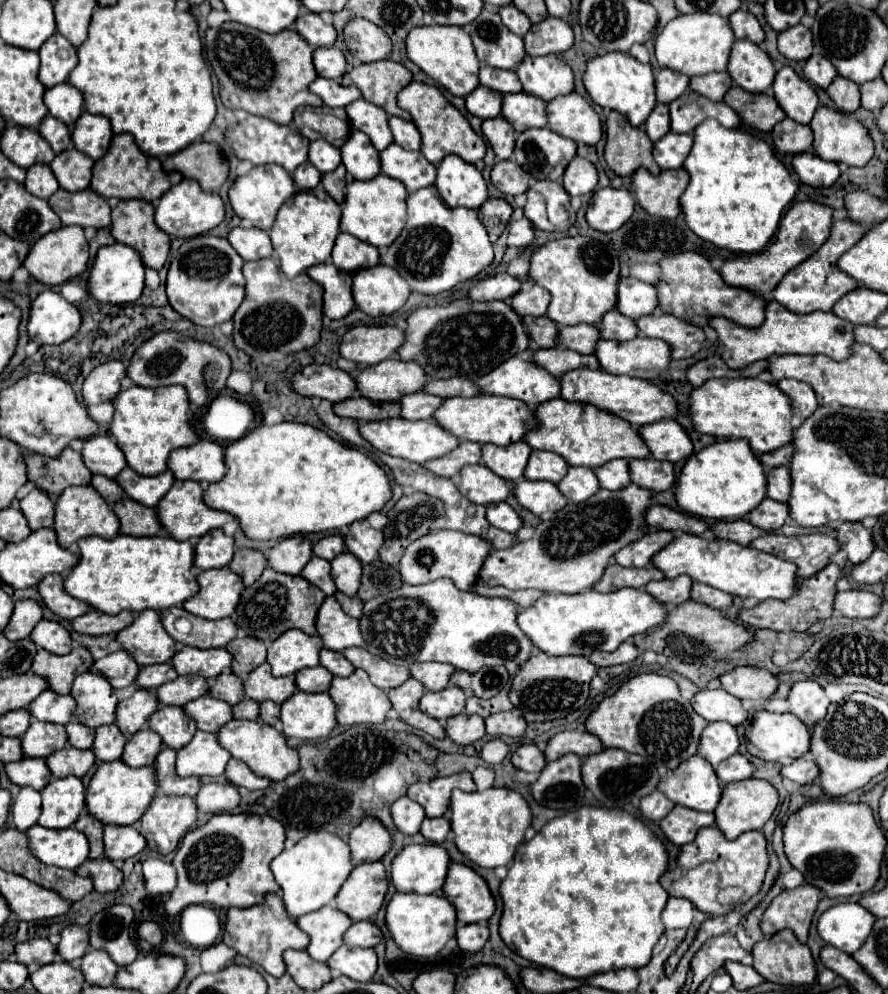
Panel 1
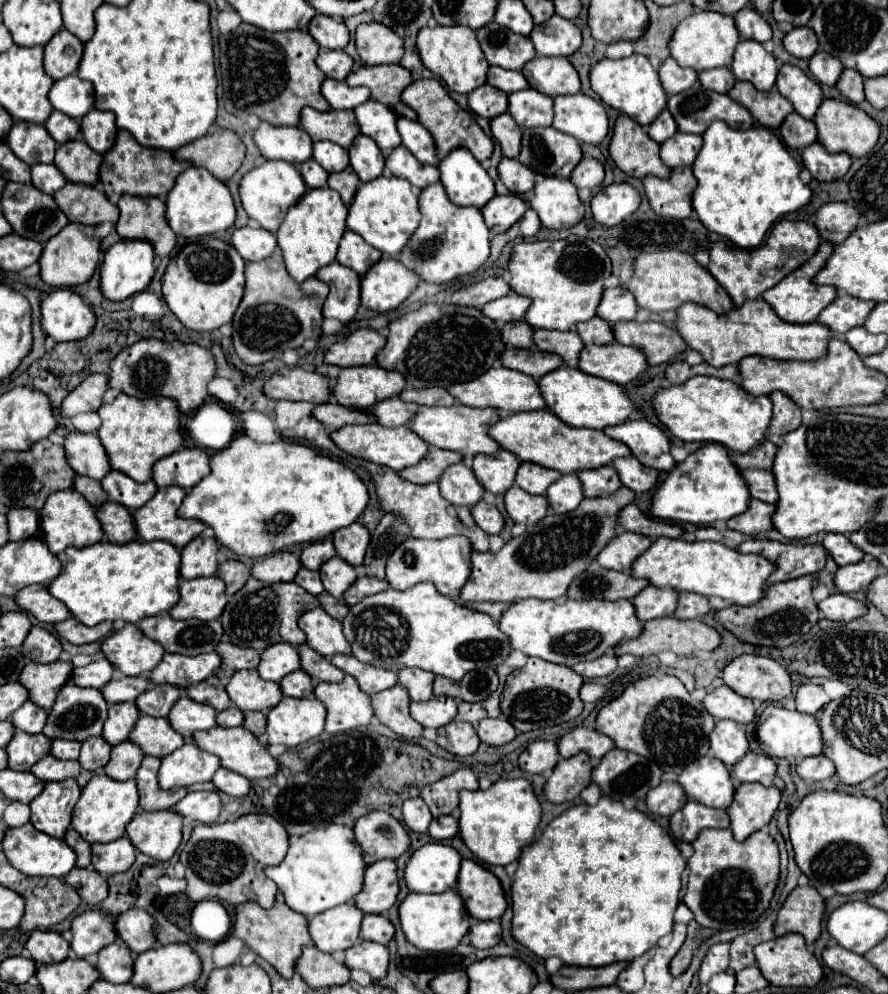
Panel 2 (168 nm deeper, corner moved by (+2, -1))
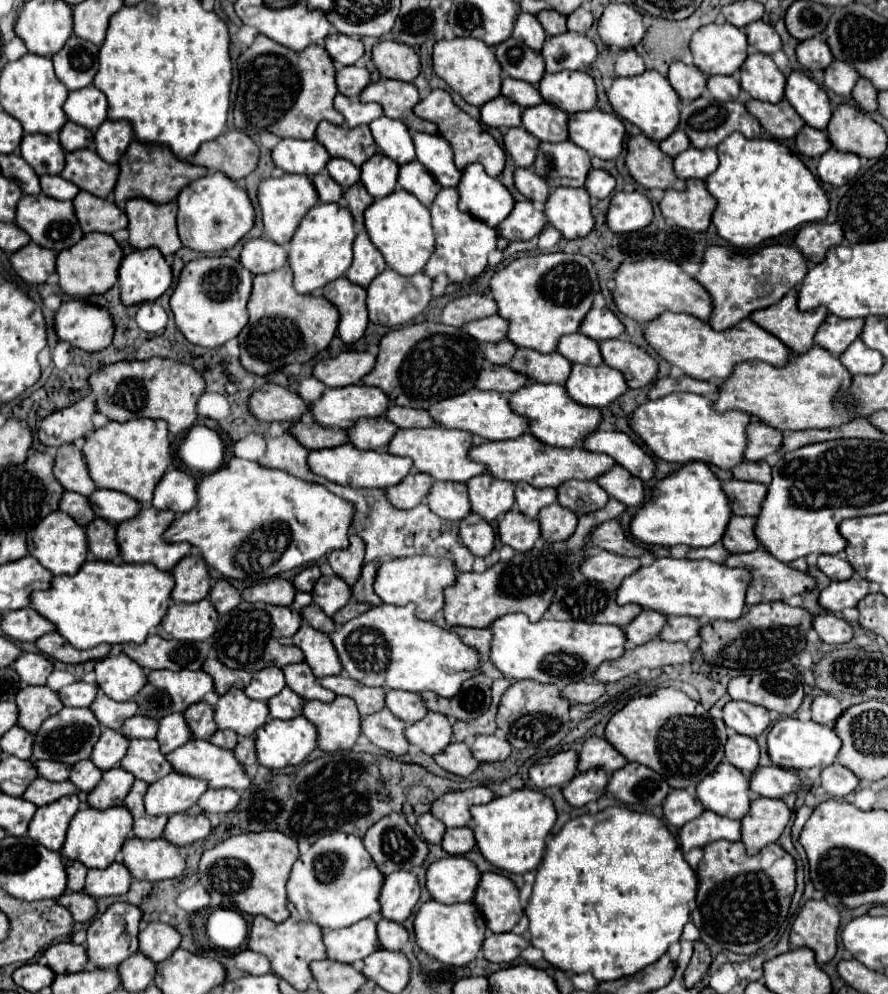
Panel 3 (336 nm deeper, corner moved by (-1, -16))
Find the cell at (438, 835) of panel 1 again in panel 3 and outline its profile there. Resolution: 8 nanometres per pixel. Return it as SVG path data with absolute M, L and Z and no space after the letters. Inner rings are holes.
M468 826L446 830L444 840L442 840L442 848L444 848L448 854L466 854L466 852L470 852L474 846L476 846L474 832L472 832L472 828L468 828Z

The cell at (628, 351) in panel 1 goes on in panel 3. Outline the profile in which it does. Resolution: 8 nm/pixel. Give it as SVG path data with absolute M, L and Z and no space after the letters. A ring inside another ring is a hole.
M574 364L564 388L574 402L590 408L604 408L628 390L622 384L622 374L606 368L606 364L594 368Z

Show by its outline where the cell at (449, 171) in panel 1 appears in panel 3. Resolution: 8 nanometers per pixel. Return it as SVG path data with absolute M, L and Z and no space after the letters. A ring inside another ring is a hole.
M470 164L458 184L460 208L490 226L498 226L514 208L510 190L484 172L482 164Z

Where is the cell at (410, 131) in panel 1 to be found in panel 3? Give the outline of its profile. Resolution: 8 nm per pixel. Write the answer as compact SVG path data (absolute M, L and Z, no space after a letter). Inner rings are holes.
M414 134L416 158L426 166L426 170L442 184L456 188L462 172L454 164L454 152L450 142L446 142L440 134Z

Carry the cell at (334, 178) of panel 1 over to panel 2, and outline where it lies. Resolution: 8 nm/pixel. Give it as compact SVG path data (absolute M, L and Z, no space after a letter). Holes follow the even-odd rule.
M347 167L347 169L339 171L339 173L331 173L327 185L331 189L335 189L341 195L343 203L349 207L351 199L353 199L353 193L355 193L355 189L359 185L359 177L355 177L355 171L351 167Z

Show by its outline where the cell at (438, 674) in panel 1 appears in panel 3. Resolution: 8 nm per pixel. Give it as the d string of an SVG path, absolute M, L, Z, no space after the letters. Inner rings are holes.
M390 690L386 692L386 708L400 718L402 722L418 722L422 716L428 712L426 706L422 704L422 698L414 692L398 692Z

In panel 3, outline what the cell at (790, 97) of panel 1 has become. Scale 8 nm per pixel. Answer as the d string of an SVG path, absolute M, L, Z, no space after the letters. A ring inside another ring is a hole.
M800 70L792 72L786 84L786 100L794 106L794 110L804 118L808 126L826 130L832 118L830 100L824 88L820 88L810 76Z

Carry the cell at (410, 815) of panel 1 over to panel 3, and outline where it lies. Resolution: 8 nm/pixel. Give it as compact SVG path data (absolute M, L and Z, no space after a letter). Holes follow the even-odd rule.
M422 814L418 818L418 828L428 844L440 844L444 838L444 832L446 832L446 826L432 814Z

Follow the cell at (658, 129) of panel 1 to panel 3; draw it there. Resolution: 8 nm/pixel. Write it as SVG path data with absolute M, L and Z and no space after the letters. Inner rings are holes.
M676 130L672 136L668 136L666 140L660 142L660 148L662 148L662 152L666 152L668 156L674 158L680 152L684 152L686 148L690 148L690 138L682 130Z

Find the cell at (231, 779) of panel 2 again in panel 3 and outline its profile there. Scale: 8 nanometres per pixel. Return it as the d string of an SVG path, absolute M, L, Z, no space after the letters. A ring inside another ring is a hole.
M206 790L198 798L198 806L206 814L226 814L232 812L240 802L240 794L234 790Z

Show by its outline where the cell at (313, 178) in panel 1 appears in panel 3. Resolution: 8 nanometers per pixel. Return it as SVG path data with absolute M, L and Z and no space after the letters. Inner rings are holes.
M318 172L318 176L314 176L312 182L318 190L320 202L340 202L342 200L344 188L338 182L334 182L328 172Z

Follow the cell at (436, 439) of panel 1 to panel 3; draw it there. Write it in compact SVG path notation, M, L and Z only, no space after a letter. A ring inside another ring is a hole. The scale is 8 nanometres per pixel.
M342 444L338 448L324 448L324 450L314 450L308 456L308 466L314 474L324 476L330 482L342 484L342 486L352 486L352 488L390 488L392 484L400 484L410 470L412 464L406 458L400 456L390 456L388 452L368 452L368 450L356 450L350 444Z

